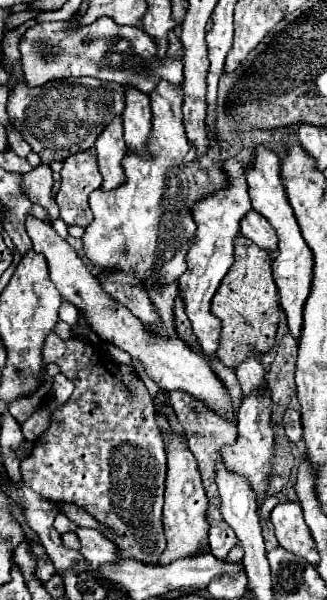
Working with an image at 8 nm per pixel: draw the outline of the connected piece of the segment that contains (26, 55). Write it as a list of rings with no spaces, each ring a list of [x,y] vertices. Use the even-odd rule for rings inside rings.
[[[97,19],[87,27],[67,29],[65,21],[59,23],[37,23],[29,27],[19,43],[21,67],[27,87],[39,87],[43,83],[65,79],[65,77],[97,77],[101,81],[115,83],[133,83],[143,93],[149,93],[157,79],[163,77],[173,85],[183,83],[183,49],[177,33],[171,33],[171,43],[167,57],[161,61],[155,57],[155,45],[151,37],[145,35],[139,27],[115,25],[113,19]]]

